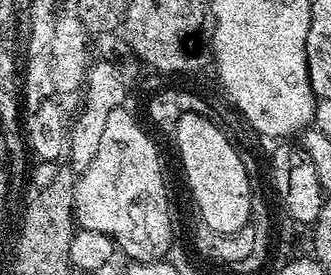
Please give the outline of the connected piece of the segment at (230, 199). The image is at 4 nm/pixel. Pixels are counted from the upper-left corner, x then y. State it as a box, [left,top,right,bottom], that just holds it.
[172,113,251,234]

